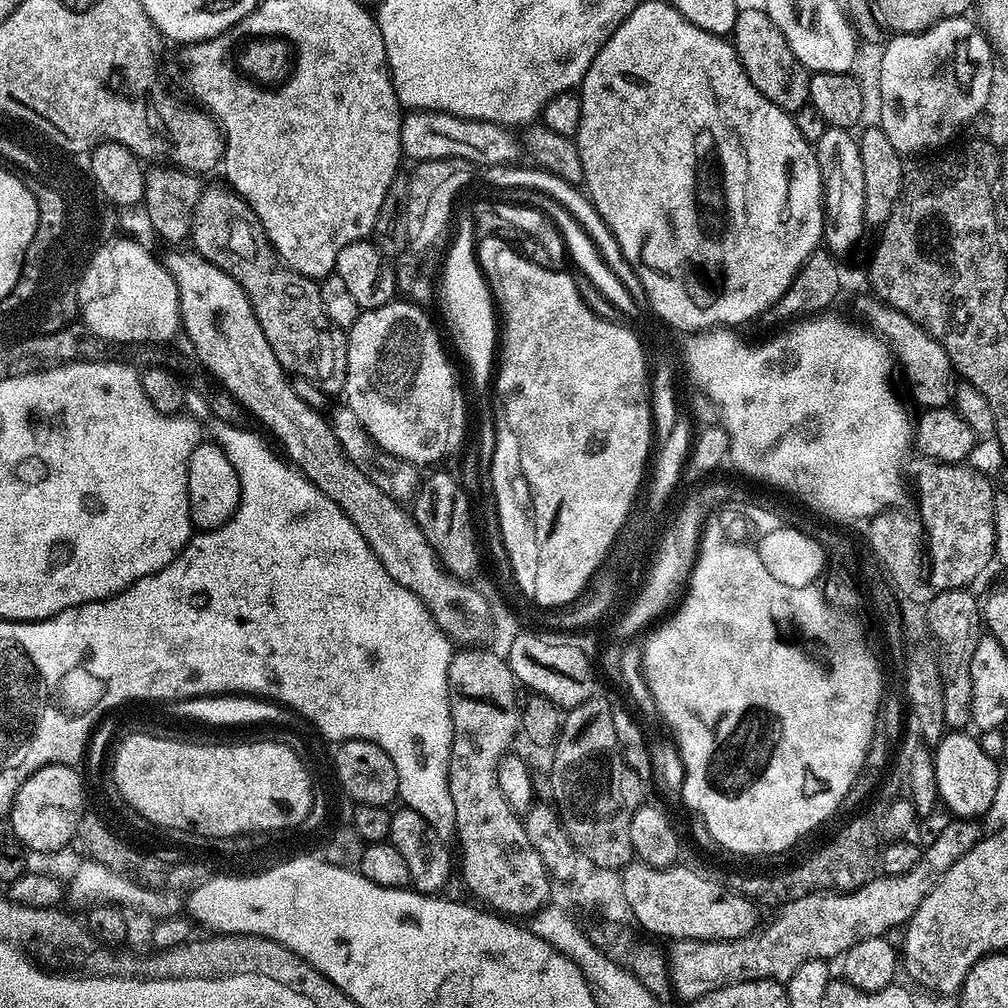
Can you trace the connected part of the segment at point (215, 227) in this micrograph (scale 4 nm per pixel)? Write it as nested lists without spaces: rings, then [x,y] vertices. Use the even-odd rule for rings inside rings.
[[[205,187],[192,219],[190,244],[214,266],[226,270],[247,292],[254,314],[285,373],[301,375],[329,394],[344,391],[348,369],[348,337],[322,310],[320,285],[286,268],[272,249],[262,222],[243,198],[227,187]]]

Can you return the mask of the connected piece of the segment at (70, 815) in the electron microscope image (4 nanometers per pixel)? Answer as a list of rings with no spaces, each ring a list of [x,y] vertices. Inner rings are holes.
[[[50,764],[26,778],[16,791],[10,813],[11,835],[27,851],[56,852],[64,847],[64,839],[73,833],[74,822],[80,815],[80,779],[72,776],[68,766]]]

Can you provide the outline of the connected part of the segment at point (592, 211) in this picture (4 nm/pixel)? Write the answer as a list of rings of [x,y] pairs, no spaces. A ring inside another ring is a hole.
[[[494,164],[489,165],[483,172],[485,180],[492,186],[493,189],[499,190],[502,188],[528,188],[536,189],[539,192],[545,193],[548,197],[554,198],[555,201],[558,201],[561,206],[580,225],[586,230],[588,237],[595,242],[596,247],[603,256],[603,260],[610,270],[614,272],[616,277],[626,290],[629,290],[631,297],[634,298],[634,302],[638,308],[645,307],[647,305],[647,300],[645,298],[645,288],[641,284],[641,279],[638,278],[638,274],[633,270],[633,267],[630,266],[628,261],[625,258],[625,255],[622,254],[621,247],[618,246],[618,240],[614,238],[613,232],[608,226],[601,215],[598,214],[597,208],[593,206],[592,201],[588,199],[587,195],[574,184],[566,182],[565,179],[558,178],[557,175],[554,175],[552,172],[548,172],[538,166],[531,166],[532,168],[522,168],[522,165],[502,165]]]

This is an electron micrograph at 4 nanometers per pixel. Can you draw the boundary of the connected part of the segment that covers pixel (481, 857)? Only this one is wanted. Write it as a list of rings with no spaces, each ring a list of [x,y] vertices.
[[[464,646],[459,650],[453,651],[452,661],[448,663],[448,705],[450,706],[450,718],[452,719],[452,745],[450,746],[450,766],[448,767],[448,789],[450,790],[450,798],[454,798],[454,818],[456,819],[456,831],[454,833],[454,840],[457,840],[460,843],[460,856],[458,852],[458,876],[461,876],[464,879],[464,884],[469,888],[470,891],[473,892],[474,895],[477,896],[479,903],[481,905],[487,906],[491,911],[497,914],[503,914],[508,918],[524,918],[520,916],[528,916],[531,917],[533,914],[540,911],[541,908],[545,907],[549,903],[548,895],[552,892],[552,887],[554,887],[553,881],[550,879],[548,871],[546,870],[546,866],[542,862],[542,858],[538,858],[538,850],[534,850],[534,846],[530,846],[530,838],[526,834],[526,830],[524,829],[523,819],[515,812],[515,810],[508,805],[506,802],[506,797],[502,795],[502,789],[498,786],[498,766],[502,762],[502,758],[506,755],[509,755],[512,743],[515,742],[516,736],[518,740],[518,733],[520,732],[520,709],[522,707],[521,701],[518,699],[516,701],[516,688],[518,689],[518,681],[516,679],[515,674],[510,670],[510,666],[508,665],[507,659],[503,655],[500,656],[496,652],[487,652],[487,647],[484,646]]]

